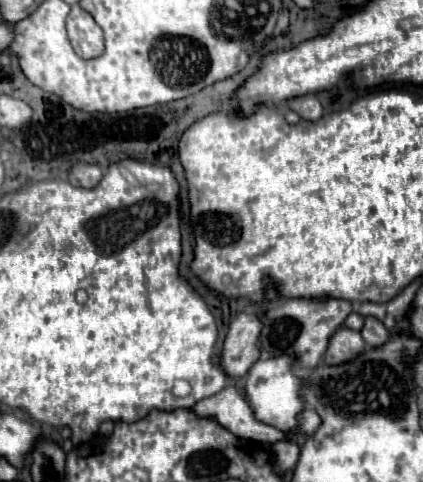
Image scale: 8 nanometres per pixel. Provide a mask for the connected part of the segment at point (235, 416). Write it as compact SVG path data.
M232 384L226 386L222 392L200 400L192 410L198 416L214 416L224 428L228 428L240 438L248 438L264 444L276 444L288 438L288 432L258 422L250 404Z

